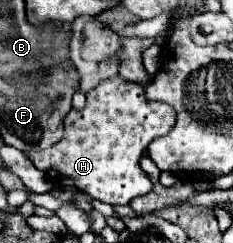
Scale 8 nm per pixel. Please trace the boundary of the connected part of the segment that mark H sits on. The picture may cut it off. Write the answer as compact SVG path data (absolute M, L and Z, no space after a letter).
M114 75L86 93L84 109L70 109L64 119L64 137L54 147L24 155L52 181L60 181L60 187L76 187L102 203L128 205L130 199L150 193L152 183L140 169L140 157L148 143L166 135L174 123L176 111L170 105L148 101L144 85Z

